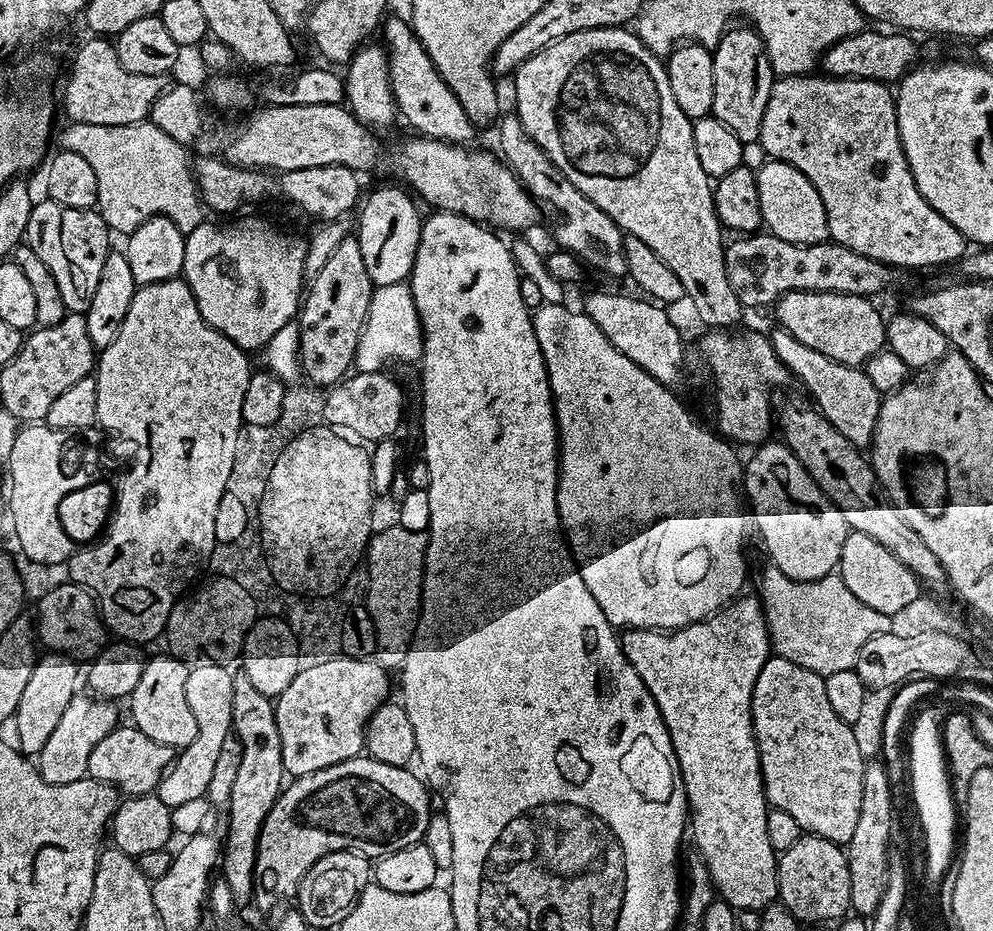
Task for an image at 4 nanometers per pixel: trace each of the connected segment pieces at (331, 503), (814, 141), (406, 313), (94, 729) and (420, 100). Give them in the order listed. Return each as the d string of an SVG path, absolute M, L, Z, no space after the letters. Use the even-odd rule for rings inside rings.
M331 426L319 427L305 427L284 446L278 454L277 461L274 462L268 485L261 491L258 501L259 544L267 560L267 571L271 579L276 579L288 594L328 592L335 584L342 582L344 584L361 563L368 542L374 535L374 527L372 528L374 493L369 449Z
M816 75L781 76L773 83L766 114L762 114L758 141L765 153L773 160L794 166L810 178L822 198L822 206L826 206L828 234L835 243L901 270L955 265L966 252L964 235L922 198L910 174L896 125L893 89L878 80Z
M407 283L373 287L370 310L366 314L364 329L356 351L356 372L384 372L387 364L401 360L412 364L424 354L424 333L420 326L420 315L416 312L411 287Z
M78 694L66 706L58 726L54 726L54 734L46 738L46 746L38 754L38 767L40 776L48 784L65 784L66 782L78 782L88 776L88 763L90 762L90 750L106 738L118 727L116 720L117 705L113 701L103 698L93 698L88 694Z
M389 15L383 21L383 32L382 44L388 53L388 77L392 96L396 100L396 110L402 120L412 127L413 133L428 136L431 140L447 140L450 144L467 145L471 141L468 139L478 132L477 125L470 122L462 102L458 102L454 90L450 90L442 74L438 74L430 54L426 54L411 23L399 21Z

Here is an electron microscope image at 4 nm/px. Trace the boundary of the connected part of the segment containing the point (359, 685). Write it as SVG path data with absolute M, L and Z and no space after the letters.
M343 654L323 660L321 664L301 667L294 682L290 682L290 686L286 686L286 690L274 700L285 773L292 778L309 776L312 772L326 770L338 762L361 755L366 748L368 720L389 699L388 676L389 669L383 668L375 658L359 660Z

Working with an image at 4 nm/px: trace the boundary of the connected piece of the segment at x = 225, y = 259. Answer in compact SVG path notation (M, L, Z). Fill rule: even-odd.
M236 220L233 224L220 225L208 223L202 222L185 235L186 258L182 279L190 286L204 321L245 352L255 353L255 348L256 351L264 349L282 326L293 323L300 311L302 293L306 288L304 267L308 240L275 228L268 220Z

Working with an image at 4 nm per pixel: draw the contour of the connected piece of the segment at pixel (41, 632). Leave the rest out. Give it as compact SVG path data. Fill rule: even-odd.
M65 582L57 588L52 588L40 600L40 605L36 608L36 616L34 615L34 627L39 643L44 644L45 649L51 650L53 653L61 656L71 656L77 662L91 662L95 660L96 655L104 651L106 647L106 639L104 640L104 632L106 633L106 625L98 611L96 597L92 595L88 589L83 588L81 584L73 584Z

